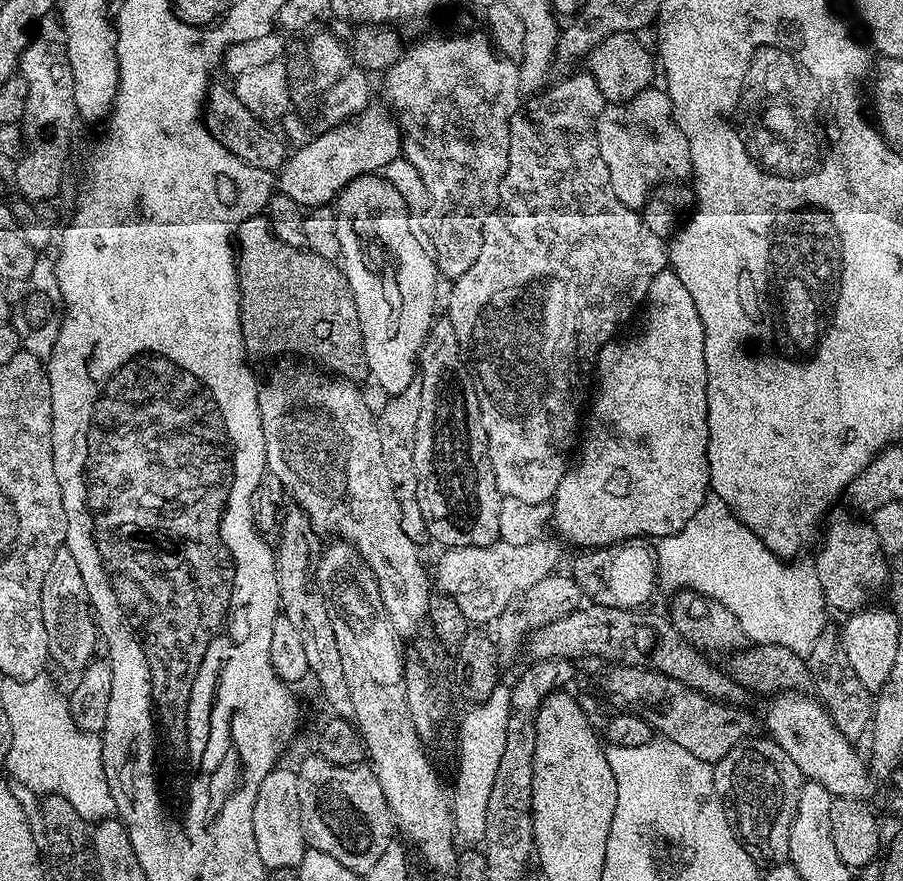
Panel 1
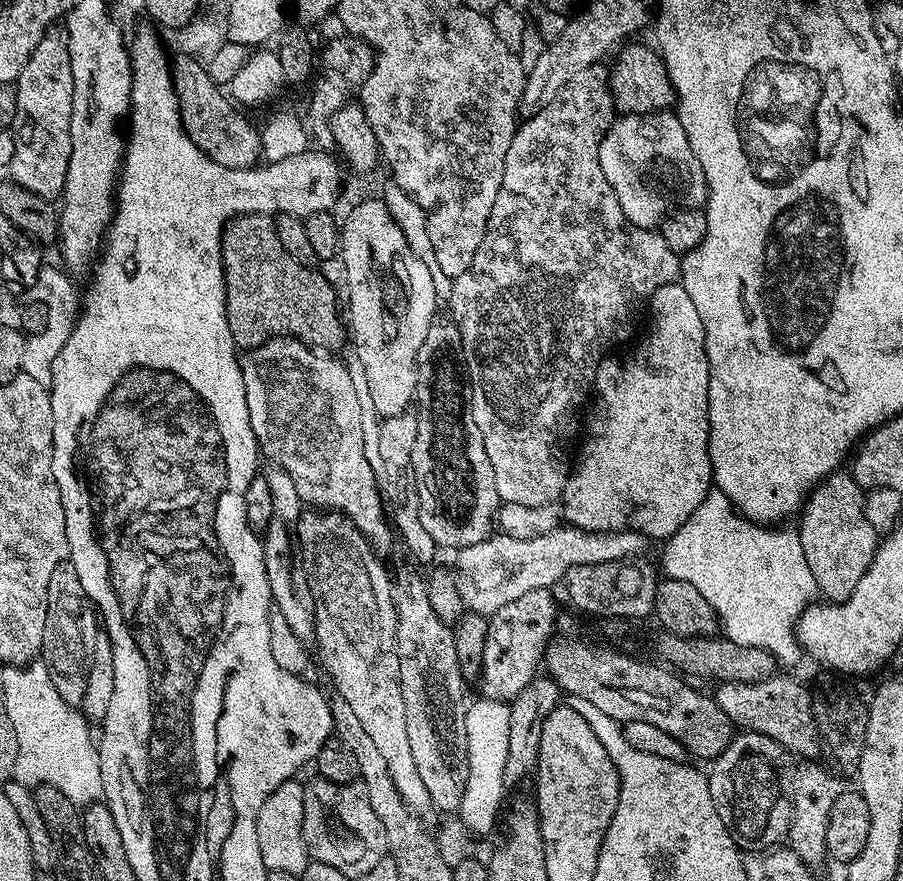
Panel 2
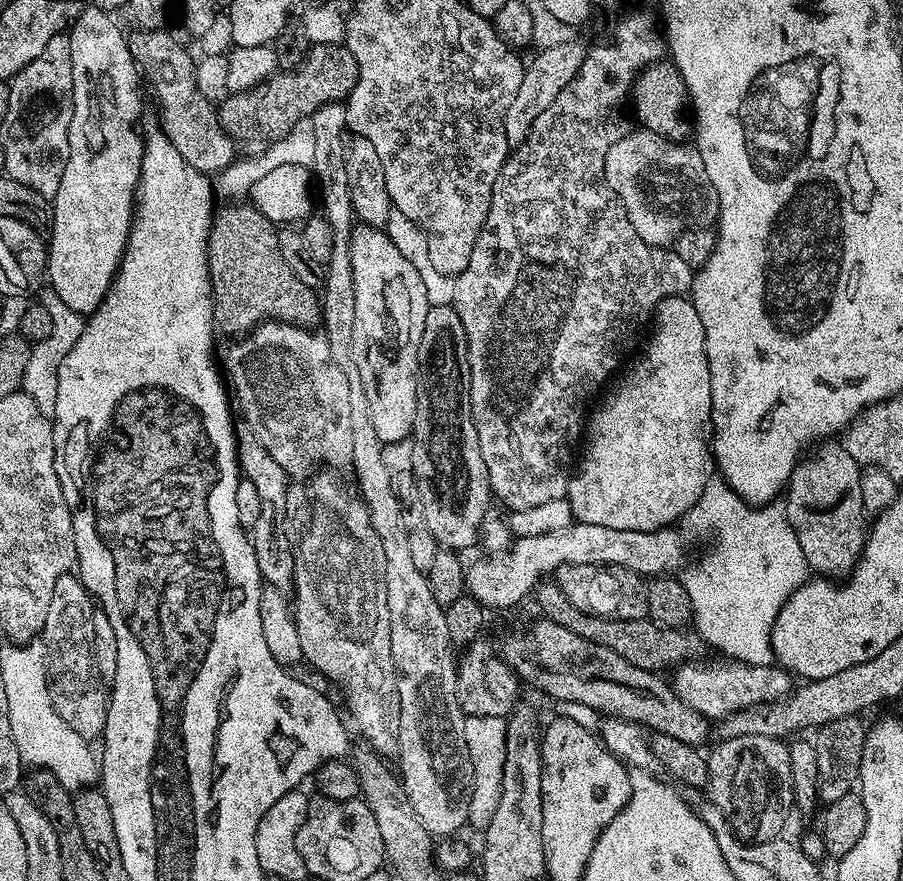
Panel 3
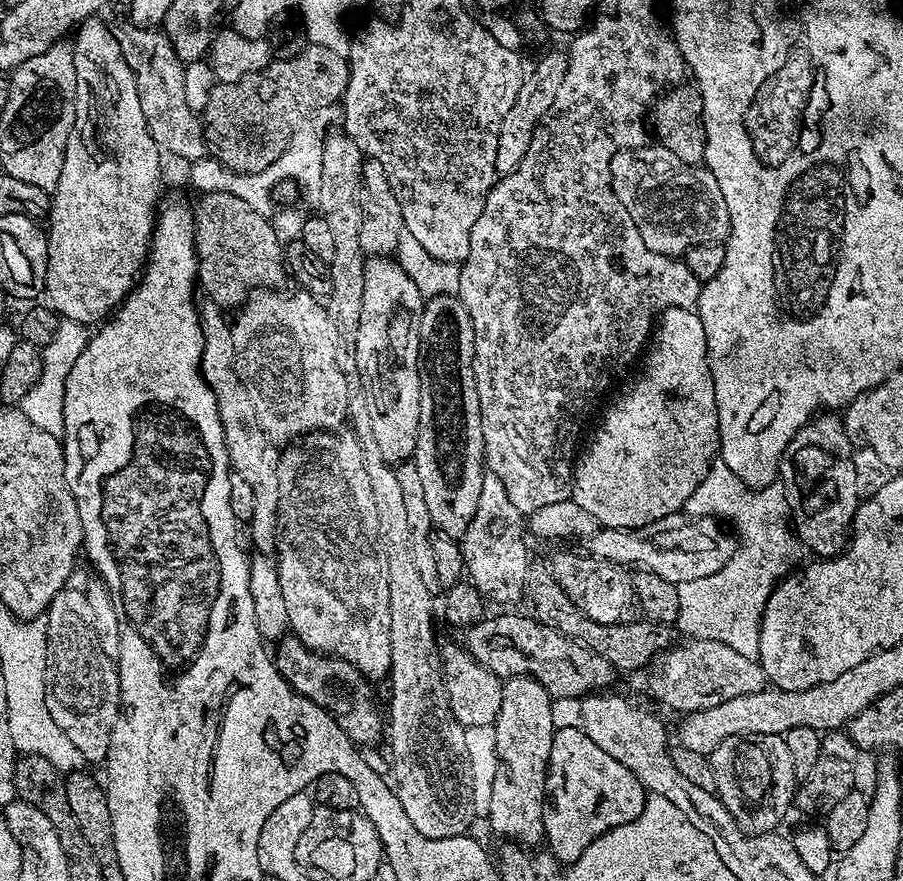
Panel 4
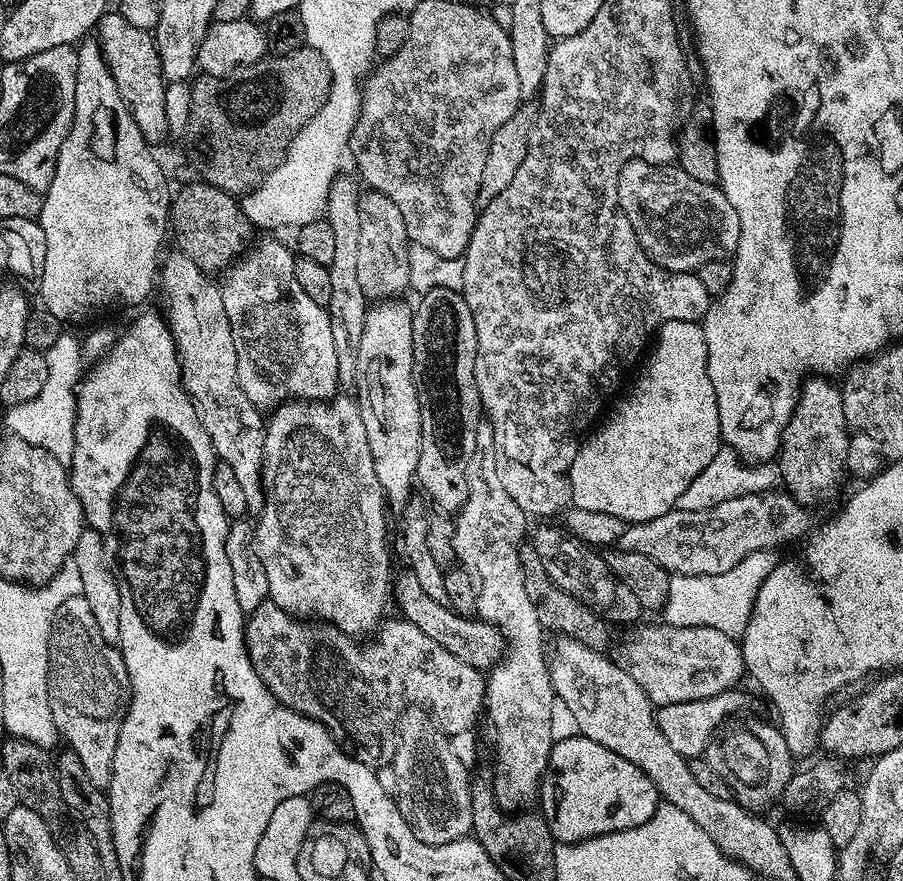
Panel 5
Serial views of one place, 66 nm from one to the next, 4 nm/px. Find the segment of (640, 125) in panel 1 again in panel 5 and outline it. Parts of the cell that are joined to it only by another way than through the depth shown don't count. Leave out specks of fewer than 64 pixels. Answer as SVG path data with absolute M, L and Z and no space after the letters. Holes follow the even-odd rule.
M625 159L618 178L618 198L622 210L628 215L632 229L636 232L640 245L654 263L659 264L661 268L667 269L668 272L696 272L711 260L728 260L736 251L738 238L740 237L740 223L738 222L738 210L734 210L734 206L730 206L730 198L726 198L726 194L716 184L698 182L698 178L692 178L690 174L686 174L686 170L682 170L675 163L653 164L651 160Z

